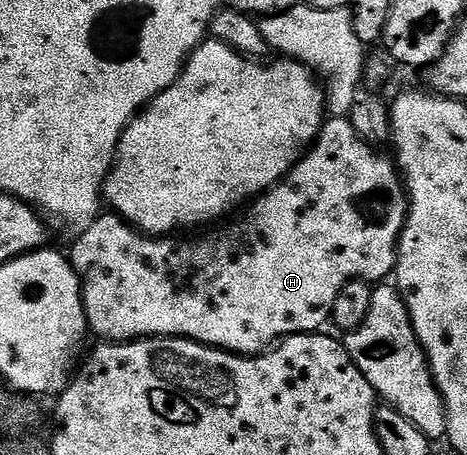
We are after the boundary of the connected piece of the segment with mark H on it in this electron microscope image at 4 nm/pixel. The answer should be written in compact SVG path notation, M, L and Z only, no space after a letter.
M330 117L328 121L322 125L321 132L317 136L316 142L309 147L307 153L302 157L301 161L293 167L293 171L289 173L288 178L283 182L277 183L273 189L268 190L266 194L262 194L260 198L256 199L244 211L245 219L242 222L237 222L234 226L225 226L222 230L214 232L210 238L193 238L190 242L176 242L176 237L173 236L146 236L139 230L133 229L128 222L124 222L123 219L117 217L112 212L102 213L95 221L91 224L91 228L80 231L76 235L77 243L73 246L73 254L71 253L71 261L73 267L77 270L77 275L81 277L83 283L83 293L85 295L85 315L89 321L90 331L95 335L98 334L98 339L106 342L135 342L138 338L189 338L193 342L198 342L204 346L214 346L217 350L227 350L231 354L243 354L246 356L256 356L272 347L274 343L283 338L290 338L293 334L311 334L322 329L321 326L324 322L328 323L333 317L333 309L335 308L335 296L339 296L339 292L343 292L343 288L349 282L363 281L370 284L380 283L382 280L394 273L397 264L397 244L401 240L401 231L405 229L405 215L409 213L409 199L407 197L407 186L403 181L402 175L399 173L394 159L392 157L384 158L381 152L378 152L374 147L370 146L369 143L359 137L355 132L355 128L349 123L348 117Z

